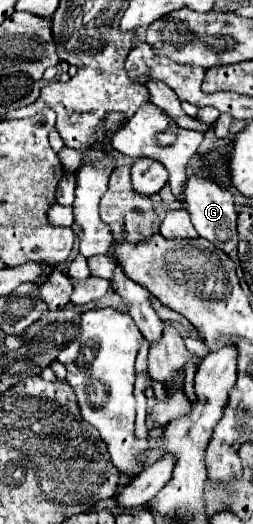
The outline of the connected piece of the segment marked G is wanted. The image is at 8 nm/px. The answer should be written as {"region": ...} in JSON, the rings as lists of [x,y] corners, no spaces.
{"region":[[[193,173],[183,183],[183,207],[189,211],[191,221],[203,239],[209,239],[225,253],[231,253],[237,247],[237,211],[229,189],[217,185],[213,179],[201,173]]]}

